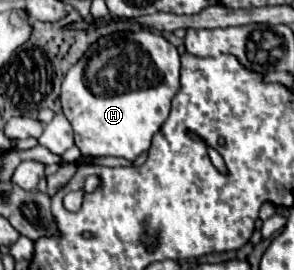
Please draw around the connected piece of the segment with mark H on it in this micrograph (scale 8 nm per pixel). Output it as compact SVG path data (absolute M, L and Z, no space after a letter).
M140 28L138 32L114 32L100 38L90 50L74 64L62 82L62 110L74 128L76 146L82 156L116 156L134 162L150 148L152 136L160 130L170 114L172 98L180 90L180 54L178 50L156 32Z

